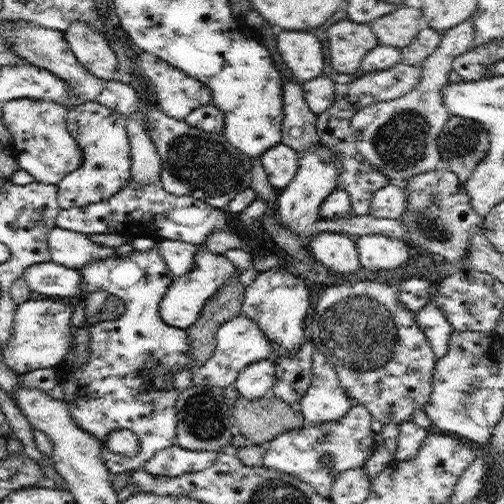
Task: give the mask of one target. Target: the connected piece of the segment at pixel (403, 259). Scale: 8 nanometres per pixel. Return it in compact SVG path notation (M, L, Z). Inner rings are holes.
M384 234L360 235L355 240L359 254L360 264L370 270L388 270L403 266L415 258L412 252L408 252L409 245L404 239L396 239Z

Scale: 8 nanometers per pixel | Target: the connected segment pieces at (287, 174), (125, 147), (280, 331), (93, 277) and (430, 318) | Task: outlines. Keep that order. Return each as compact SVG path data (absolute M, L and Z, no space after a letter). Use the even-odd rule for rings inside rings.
M281 142L260 155L269 183L277 191L288 186L300 166L300 153Z
M84 102L67 111L67 128L82 150L82 163L57 185L61 209L86 206L114 196L131 180L131 154L127 134L127 116L97 102Z
M276 267L258 273L256 279L244 288L242 313L256 322L279 356L291 356L308 335L304 318L310 310L310 292L304 279L289 269Z
M156 247L146 251L134 251L126 258L108 257L108 259L92 259L88 264L80 267L80 286L86 289L105 288L108 294L117 296L124 302L125 312L119 319L111 322L100 321L90 324L88 331L91 336L90 354L88 362L83 369L75 374L63 371L60 382L63 379L65 402L71 411L72 419L80 425L84 431L92 433L102 443L102 459L108 471L112 474L120 474L126 470L136 471L142 469L145 463L152 459L156 452L176 444L176 416L175 403L179 396L180 388L174 386L173 375L180 370L191 370L191 357L189 356L189 341L184 329L178 329L168 325L162 320L159 312L160 302L174 280L173 274L168 270L164 257ZM116 429L128 429L140 442L140 450L136 455L124 457L117 455L106 446L108 434Z
M430 300L422 310L419 310L416 322L418 322L421 332L426 335L436 359L443 358L448 353L448 342L453 330L446 314L438 308L436 302Z

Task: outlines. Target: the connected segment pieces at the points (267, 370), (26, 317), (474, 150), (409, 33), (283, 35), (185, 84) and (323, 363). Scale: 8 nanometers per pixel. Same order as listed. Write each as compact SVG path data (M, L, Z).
M269 359L246 366L234 381L239 395L247 400L255 400L269 394L276 382L275 366Z
M52 299L26 300L16 306L14 335L2 351L6 365L20 377L38 368L61 368L68 352L71 352L73 337L72 312L74 309Z
M450 115L438 135L438 152L461 181L468 180L487 155L489 135L477 121Z
M402 6L390 14L372 20L372 30L380 45L403 49L418 36L423 27L421 8Z
M280 30L278 36L278 50L284 58L284 71L292 75L299 82L320 77L324 72L324 54L322 42L310 32L298 30Z
M139 51L135 62L135 71L142 78L146 78L156 89L155 104L162 112L175 119L185 119L192 111L201 106L206 106L212 100L212 91L202 84L197 78L188 76L182 70L170 66L168 62L161 60L154 54Z
M317 347L313 351L312 361L311 387L308 387L299 403L304 426L339 420L350 411L353 404L340 385L332 364Z

